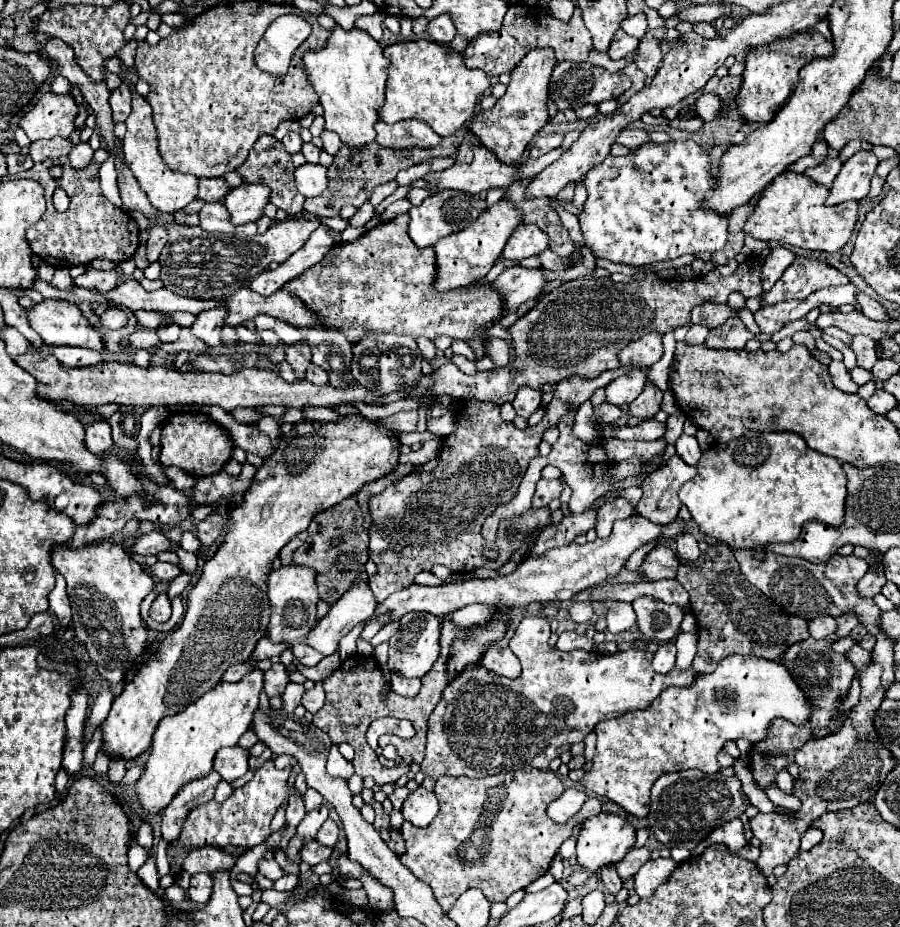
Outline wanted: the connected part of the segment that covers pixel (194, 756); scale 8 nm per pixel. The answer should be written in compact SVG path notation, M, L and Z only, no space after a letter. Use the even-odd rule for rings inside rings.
M253 669L237 683L221 681L217 687L191 703L185 711L165 717L159 723L153 735L151 755L145 763L141 779L137 781L137 797L143 809L149 813L159 813L165 809L183 783L203 777L213 769L213 757L221 747L237 745L239 737L249 729L253 713L259 705L263 673L265 671L261 669Z

